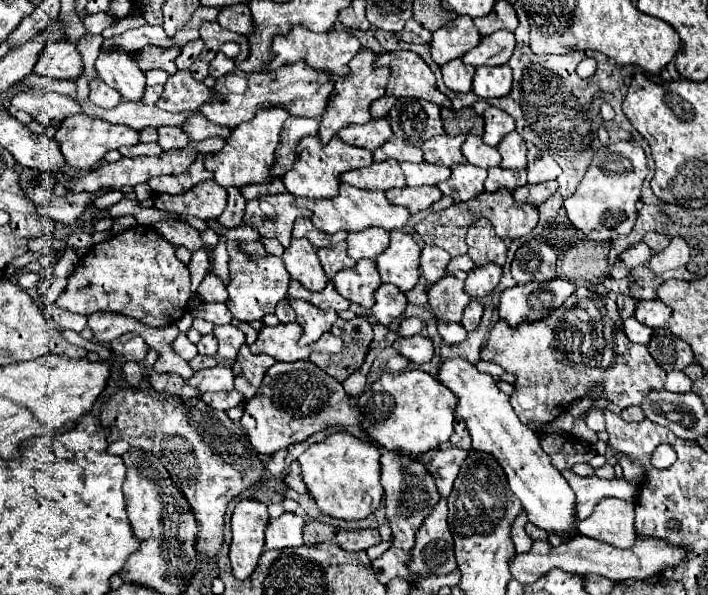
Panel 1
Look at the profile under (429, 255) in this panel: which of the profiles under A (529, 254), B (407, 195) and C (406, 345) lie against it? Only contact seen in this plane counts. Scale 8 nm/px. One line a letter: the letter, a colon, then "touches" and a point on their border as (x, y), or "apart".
A: apart
B: apart
C: apart

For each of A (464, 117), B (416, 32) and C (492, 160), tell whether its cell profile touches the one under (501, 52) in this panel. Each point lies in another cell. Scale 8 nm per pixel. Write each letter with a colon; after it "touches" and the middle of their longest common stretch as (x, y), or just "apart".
A: apart
B: apart
C: apart

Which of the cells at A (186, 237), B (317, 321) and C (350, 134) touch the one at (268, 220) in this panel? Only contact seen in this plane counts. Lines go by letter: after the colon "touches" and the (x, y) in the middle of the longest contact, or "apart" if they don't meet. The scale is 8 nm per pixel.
A: apart
B: apart
C: apart

